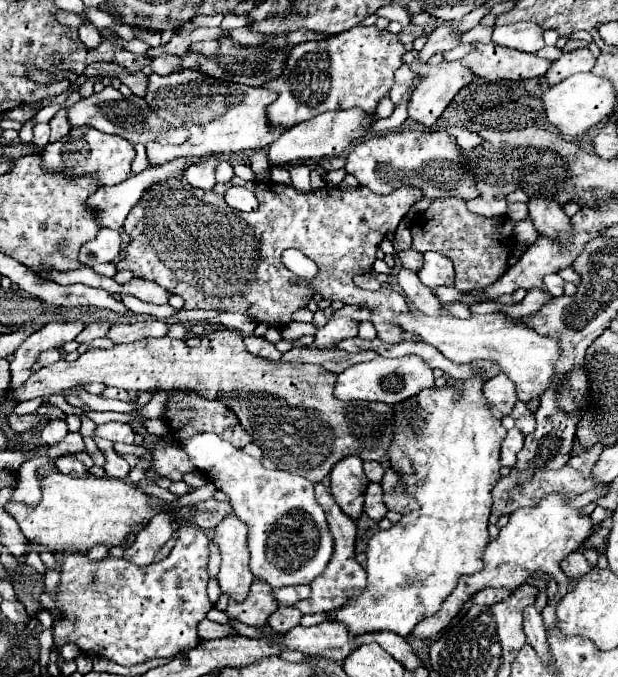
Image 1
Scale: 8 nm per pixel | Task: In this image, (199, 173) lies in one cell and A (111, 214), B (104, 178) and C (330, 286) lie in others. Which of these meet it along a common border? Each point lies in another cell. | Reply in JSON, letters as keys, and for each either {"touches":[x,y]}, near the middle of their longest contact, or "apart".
{"A":{"touches":[188,167]},"B":"apart","C":{"touches":[196,187]}}

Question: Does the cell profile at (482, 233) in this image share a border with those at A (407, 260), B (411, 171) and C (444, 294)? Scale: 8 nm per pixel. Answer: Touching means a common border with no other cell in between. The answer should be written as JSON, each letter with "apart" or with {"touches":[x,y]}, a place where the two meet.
{"A":{"touches":[417,250]},"B":{"touches":[449,196]},"C":{"touches":[460,290]}}

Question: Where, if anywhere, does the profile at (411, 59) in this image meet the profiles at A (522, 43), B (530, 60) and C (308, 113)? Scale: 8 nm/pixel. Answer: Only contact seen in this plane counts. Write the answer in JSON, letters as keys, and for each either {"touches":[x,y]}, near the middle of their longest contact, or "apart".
{"A":"apart","B":{"touches":[468,67]},"C":{"touches":[402,57]}}

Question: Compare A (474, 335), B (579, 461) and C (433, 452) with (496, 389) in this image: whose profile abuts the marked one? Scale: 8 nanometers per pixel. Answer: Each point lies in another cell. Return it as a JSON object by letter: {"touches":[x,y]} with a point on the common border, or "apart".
{"A":{"touches":[513,383]},"B":"apart","C":{"touches":[487,400]}}

